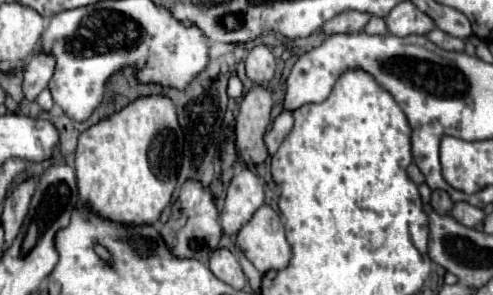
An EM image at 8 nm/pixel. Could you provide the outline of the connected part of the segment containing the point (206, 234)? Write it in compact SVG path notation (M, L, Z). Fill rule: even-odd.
M194 179L184 181L178 199L170 207L170 217L164 223L164 227L160 229L160 233L174 255L206 261L212 255L212 251L218 247L218 241L222 237L222 229L218 223L216 197L212 195L212 191L206 185L202 185L200 181L194 181Z

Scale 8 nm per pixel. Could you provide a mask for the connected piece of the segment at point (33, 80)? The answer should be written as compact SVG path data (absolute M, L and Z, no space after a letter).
M34 53L24 67L24 83L22 83L24 97L28 101L36 101L40 91L48 87L52 73L54 73L54 57L44 53Z

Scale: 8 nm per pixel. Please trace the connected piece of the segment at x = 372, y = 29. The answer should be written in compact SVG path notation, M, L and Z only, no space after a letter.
M372 17L368 21L368 25L364 27L364 31L370 33L370 35L386 35L388 27L386 27L386 21L382 17Z

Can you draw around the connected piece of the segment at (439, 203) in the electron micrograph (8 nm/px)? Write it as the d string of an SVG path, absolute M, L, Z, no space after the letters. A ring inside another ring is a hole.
M436 189L436 191L432 191L432 201L430 201L430 205L432 205L432 209L436 211L436 213L440 213L440 215L448 215L450 211L452 211L452 199L450 199L450 195L446 193L446 191L440 191L440 189Z

